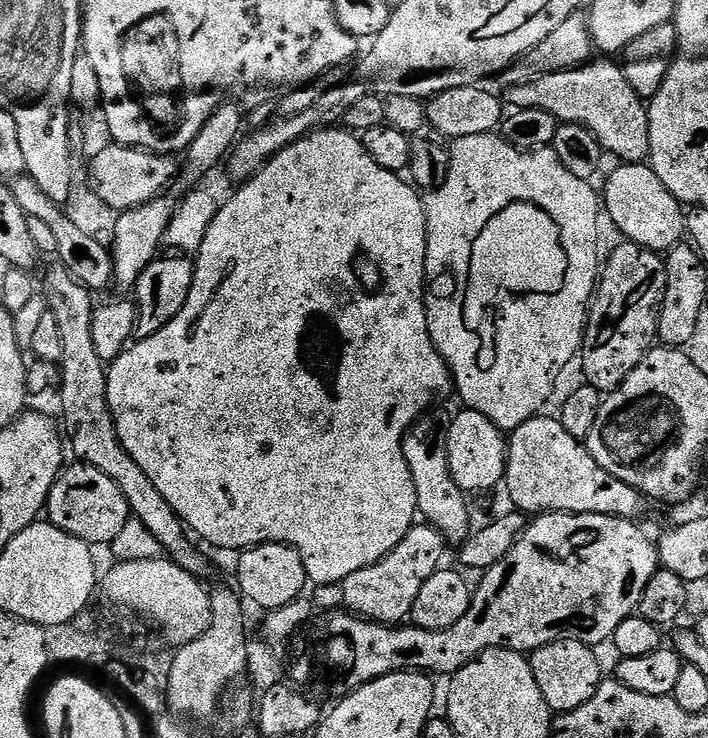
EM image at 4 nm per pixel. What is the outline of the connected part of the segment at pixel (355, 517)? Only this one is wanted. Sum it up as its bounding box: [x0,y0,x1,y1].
[108,126,452,585]

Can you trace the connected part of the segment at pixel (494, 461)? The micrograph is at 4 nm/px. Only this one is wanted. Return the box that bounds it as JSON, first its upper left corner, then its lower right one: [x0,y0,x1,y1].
[448,408,508,494]

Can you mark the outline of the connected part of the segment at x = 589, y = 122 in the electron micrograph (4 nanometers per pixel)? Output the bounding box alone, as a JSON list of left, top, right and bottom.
[507,58,650,164]

